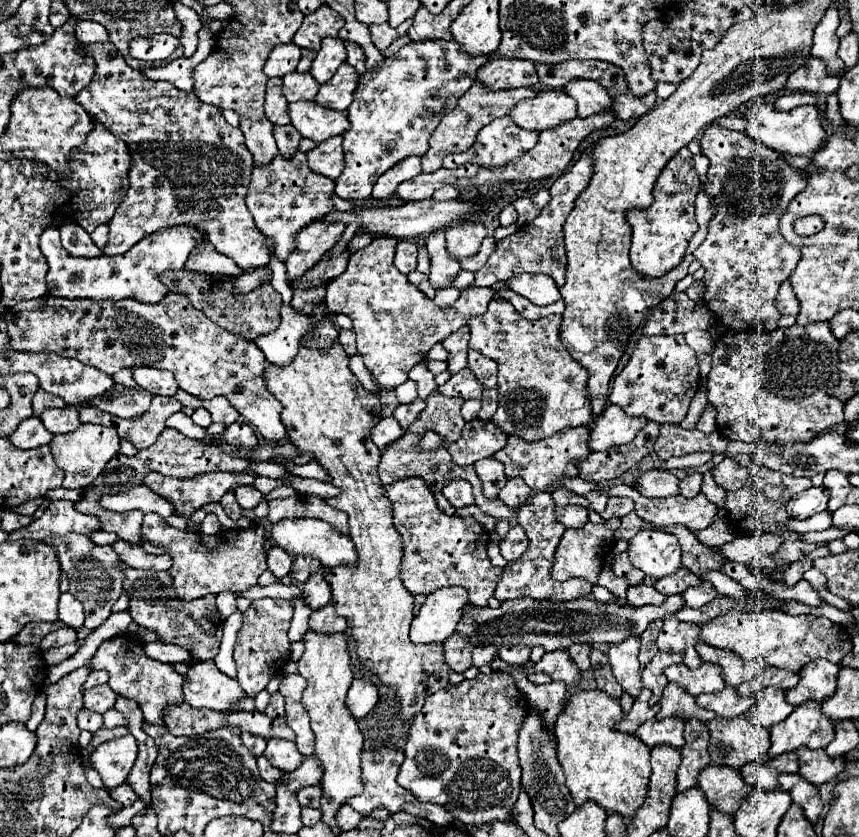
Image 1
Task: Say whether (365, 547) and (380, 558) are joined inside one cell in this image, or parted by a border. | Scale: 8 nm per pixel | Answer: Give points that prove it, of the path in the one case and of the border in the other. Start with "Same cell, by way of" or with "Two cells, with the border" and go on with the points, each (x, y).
Same cell, by way of (373, 552)

